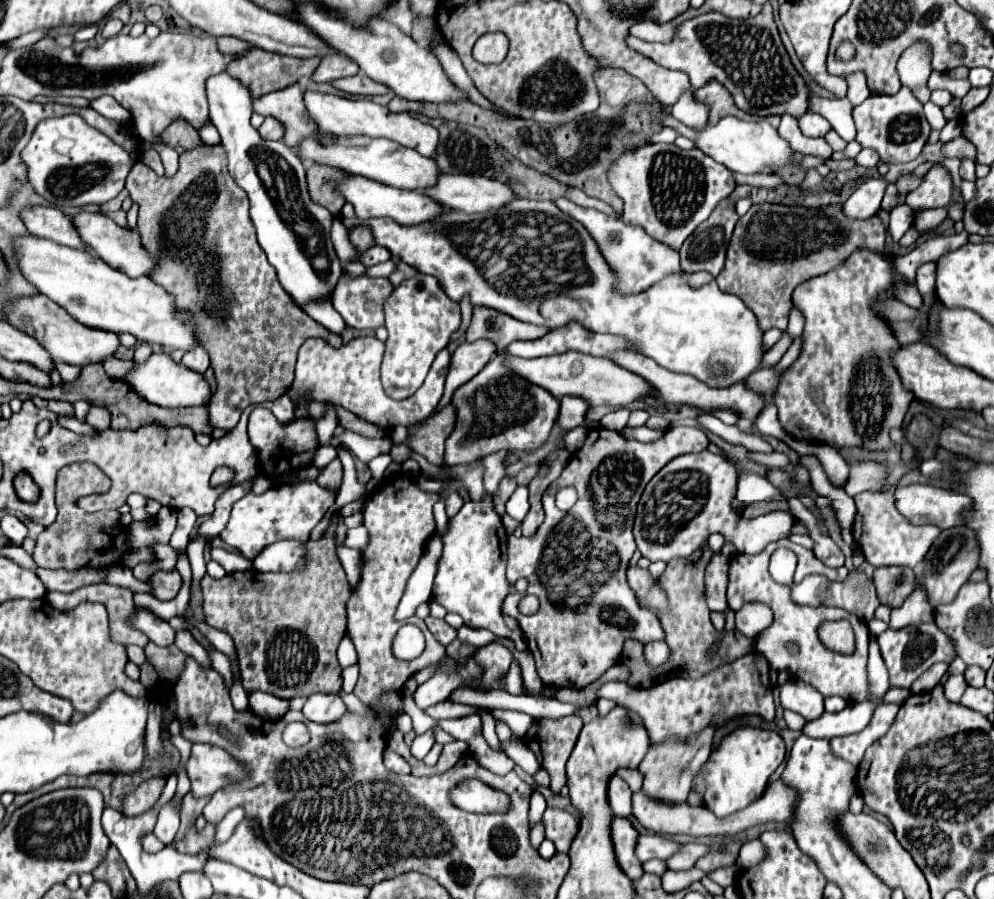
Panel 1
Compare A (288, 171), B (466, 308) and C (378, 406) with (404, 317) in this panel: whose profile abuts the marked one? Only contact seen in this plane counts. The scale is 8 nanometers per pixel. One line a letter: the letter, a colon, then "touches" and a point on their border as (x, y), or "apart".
A: apart
B: touches (460, 322)
C: touches (416, 390)

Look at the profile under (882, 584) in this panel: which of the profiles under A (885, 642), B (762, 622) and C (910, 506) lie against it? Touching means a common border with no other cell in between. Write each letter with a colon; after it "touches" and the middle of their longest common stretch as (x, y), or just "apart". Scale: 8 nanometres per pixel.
A: apart
B: apart
C: apart

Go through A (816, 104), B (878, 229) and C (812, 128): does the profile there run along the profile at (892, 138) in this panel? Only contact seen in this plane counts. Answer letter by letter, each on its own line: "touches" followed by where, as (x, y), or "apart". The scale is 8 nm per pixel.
A: touches (854, 123)
B: apart
C: apart

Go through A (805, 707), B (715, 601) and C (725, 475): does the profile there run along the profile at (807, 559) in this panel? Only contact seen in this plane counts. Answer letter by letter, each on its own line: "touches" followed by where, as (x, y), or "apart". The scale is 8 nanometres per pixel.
A: touches (809, 684)
B: touches (727, 583)
C: touches (763, 549)

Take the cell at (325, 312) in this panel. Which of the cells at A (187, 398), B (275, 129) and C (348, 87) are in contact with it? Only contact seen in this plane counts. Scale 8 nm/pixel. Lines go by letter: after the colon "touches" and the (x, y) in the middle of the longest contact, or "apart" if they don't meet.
A: apart
B: apart
C: apart

